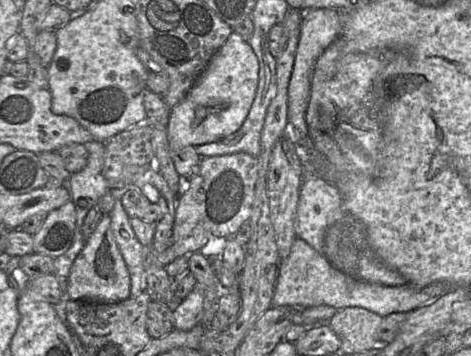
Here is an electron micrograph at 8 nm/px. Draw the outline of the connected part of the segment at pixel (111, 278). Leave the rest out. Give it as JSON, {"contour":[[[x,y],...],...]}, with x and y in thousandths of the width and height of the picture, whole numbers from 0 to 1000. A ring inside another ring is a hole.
{"contour":[[[234,598],[219,604],[202,649],[183,674],[180,691],[159,728],[142,789],[149,843],[185,843],[240,851],[276,834],[276,772],[236,649]]]}

